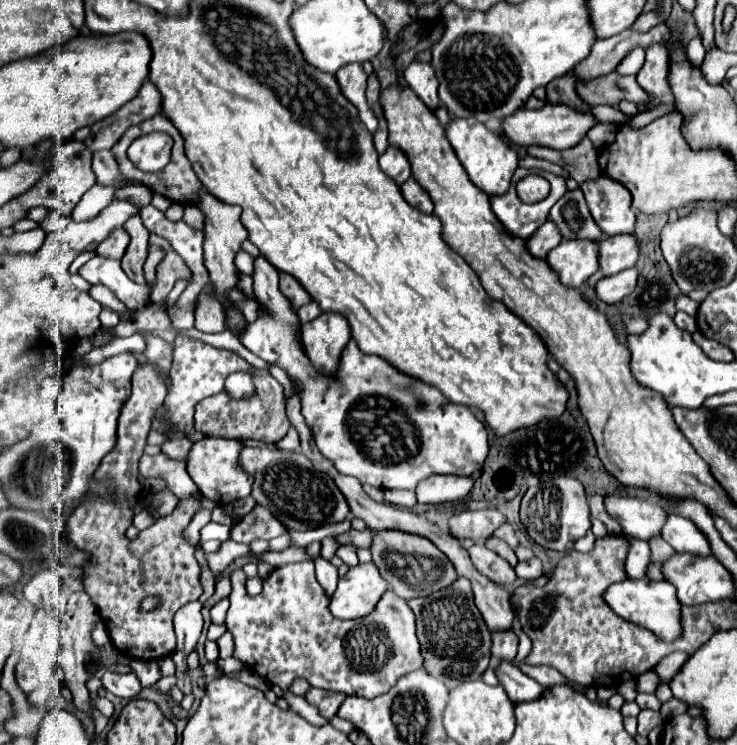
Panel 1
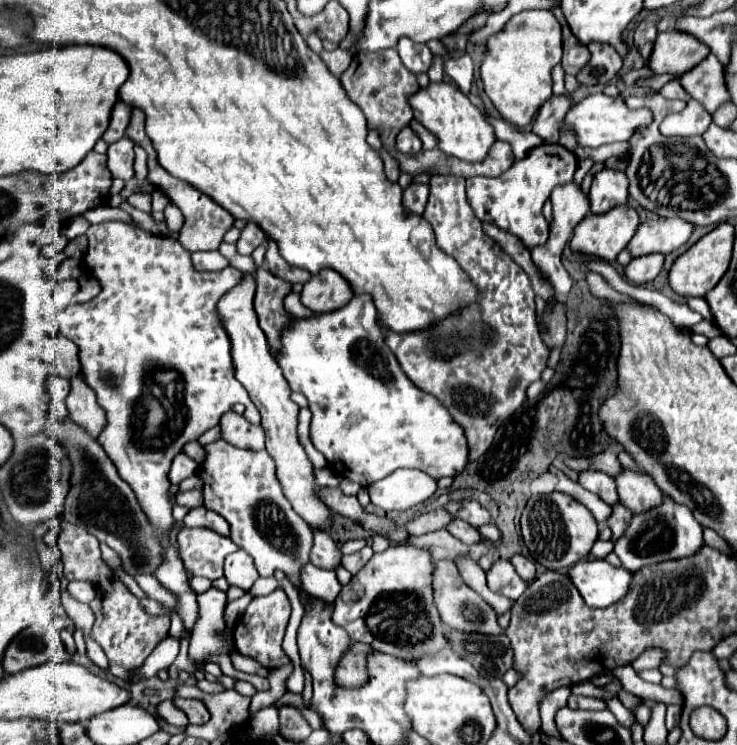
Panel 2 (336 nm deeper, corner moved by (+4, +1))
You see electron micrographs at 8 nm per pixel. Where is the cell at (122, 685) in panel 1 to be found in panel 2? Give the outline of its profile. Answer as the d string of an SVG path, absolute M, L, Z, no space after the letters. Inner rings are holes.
M172 698L174 706L180 708L190 724L206 724L210 720L210 712L202 700L192 700L192 698Z

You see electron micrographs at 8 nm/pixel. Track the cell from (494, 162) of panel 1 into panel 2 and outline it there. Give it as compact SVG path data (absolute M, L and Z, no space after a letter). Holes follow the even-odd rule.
M440 82L430 84L428 88L420 88L412 98L410 106L414 110L414 118L438 138L438 148L444 154L454 156L462 162L482 162L488 156L488 150L496 142L496 134L492 124L486 120L484 112L474 106L468 96L464 96L456 86Z

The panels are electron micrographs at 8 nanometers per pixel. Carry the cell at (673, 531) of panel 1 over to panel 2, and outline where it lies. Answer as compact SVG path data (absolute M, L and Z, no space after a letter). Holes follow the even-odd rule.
M624 470L616 476L620 502L632 510L632 514L648 512L662 502L662 490L654 484L648 474Z

